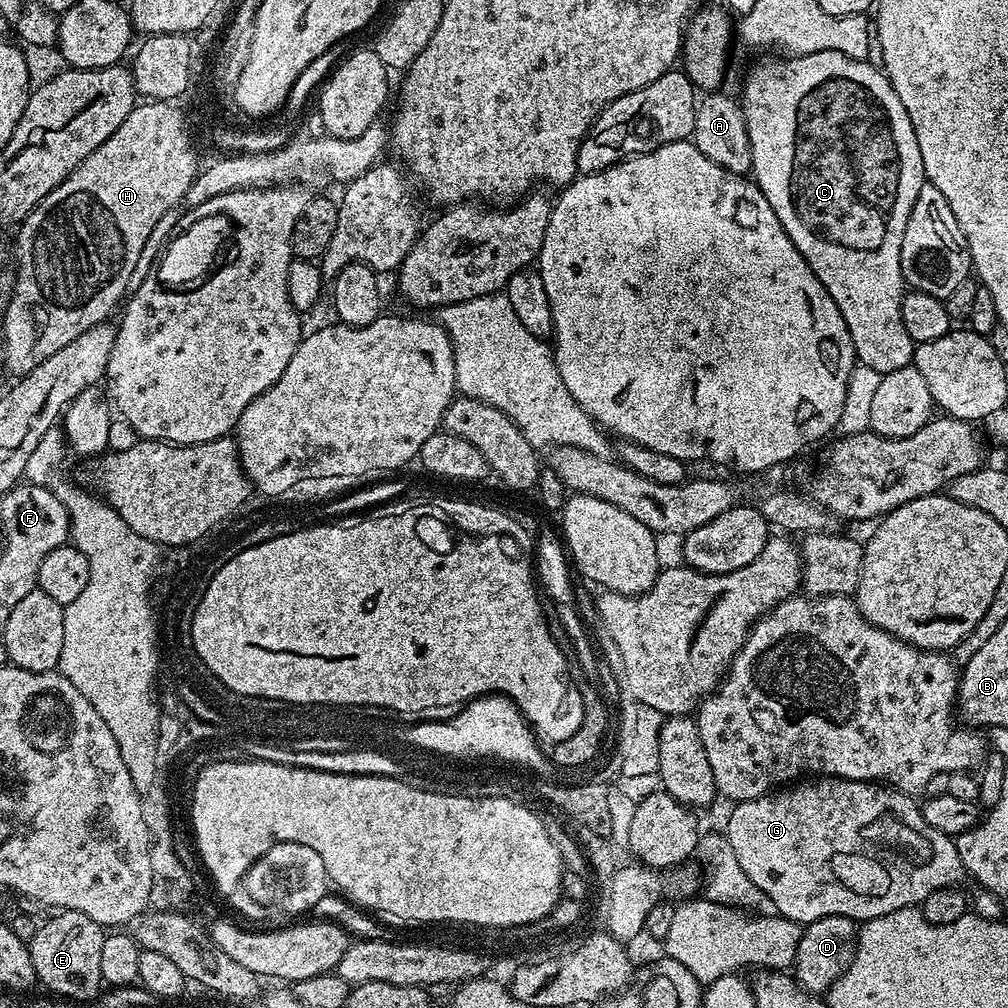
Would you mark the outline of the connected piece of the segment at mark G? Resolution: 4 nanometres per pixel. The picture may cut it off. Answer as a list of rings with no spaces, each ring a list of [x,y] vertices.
[[[837,776],[808,778],[803,782],[793,783],[783,790],[760,796],[756,800],[741,800],[733,803],[732,813],[728,816],[726,843],[734,850],[734,858],[738,858],[738,866],[746,870],[746,878],[750,878],[750,882],[754,882],[754,886],[758,886],[758,890],[762,890],[762,894],[766,894],[766,898],[774,902],[777,913],[788,920],[793,920],[801,926],[813,924],[818,918],[827,916],[845,916],[857,922],[873,920],[882,914],[894,914],[894,910],[923,905],[924,900],[930,898],[930,894],[934,894],[934,890],[955,888],[963,885],[963,880],[966,880],[964,863],[956,849],[955,839],[942,834],[942,830],[934,830],[934,826],[926,822],[921,805],[915,804],[912,800],[915,799],[909,793],[899,792],[898,789],[880,782],[839,780]]]

